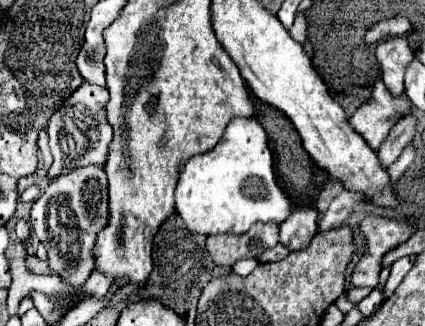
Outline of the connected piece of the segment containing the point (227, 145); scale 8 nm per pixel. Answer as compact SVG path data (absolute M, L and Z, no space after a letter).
M235 118L219 144L191 158L177 180L175 210L195 234L243 234L255 222L281 224L291 214L291 200L277 186L267 134L255 118Z

